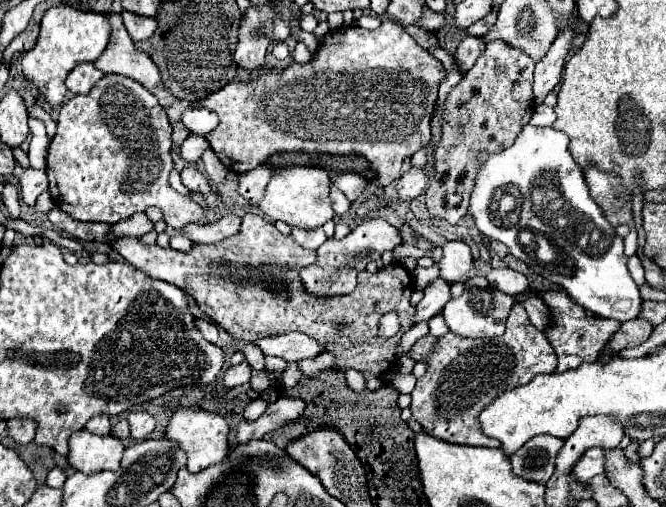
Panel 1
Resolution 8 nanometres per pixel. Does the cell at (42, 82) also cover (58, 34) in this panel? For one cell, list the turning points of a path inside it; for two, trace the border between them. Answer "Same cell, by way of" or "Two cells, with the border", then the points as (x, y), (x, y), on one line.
Same cell, by way of (46, 58)

